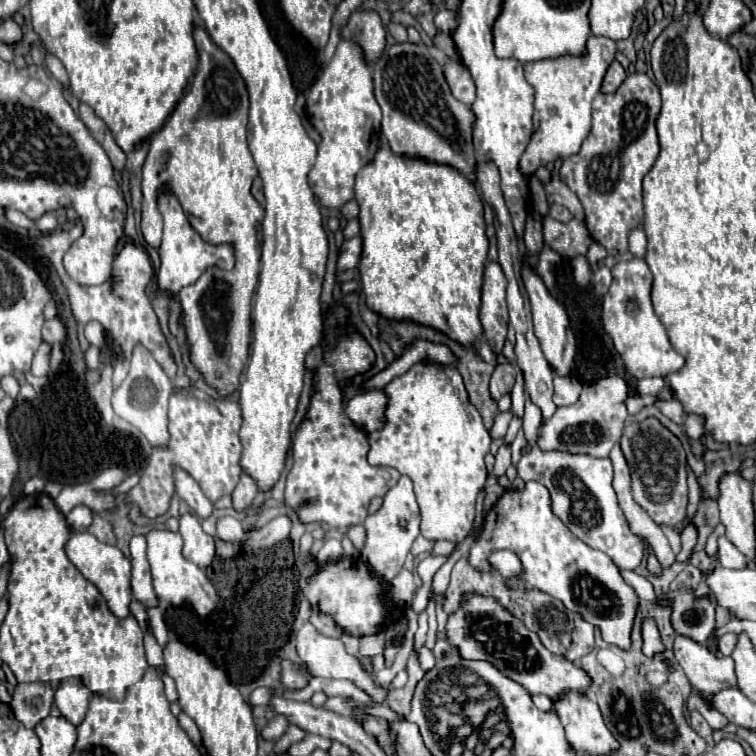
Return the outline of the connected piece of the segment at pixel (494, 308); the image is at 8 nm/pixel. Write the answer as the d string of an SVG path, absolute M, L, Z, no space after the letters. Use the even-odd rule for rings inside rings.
M488 262L484 270L482 286L482 308L480 322L484 326L484 336L490 340L496 354L502 352L508 328L508 310L506 310L506 276L498 262Z

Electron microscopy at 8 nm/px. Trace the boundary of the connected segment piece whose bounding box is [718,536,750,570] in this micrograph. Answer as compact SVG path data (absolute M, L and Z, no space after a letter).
M718 538L718 554L720 554L720 564L724 568L746 568L748 566L748 558L726 538Z

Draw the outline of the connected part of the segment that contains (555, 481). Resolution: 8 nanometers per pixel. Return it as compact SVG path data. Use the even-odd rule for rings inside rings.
M526 400L526 412L522 418L522 430L526 442L530 444L530 452L522 456L516 470L518 476L528 482L536 480L544 484L550 492L552 514L558 516L574 536L578 536L584 544L594 550L608 554L618 568L636 570L644 560L644 544L628 530L628 522L616 502L616 494L612 490L612 462L610 458L592 458L588 454L570 454L570 452L544 452L536 444L538 426L542 422L540 408Z

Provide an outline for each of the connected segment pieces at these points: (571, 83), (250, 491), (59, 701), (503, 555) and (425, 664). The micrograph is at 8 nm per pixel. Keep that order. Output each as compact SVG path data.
M590 36L582 56L544 58L524 66L526 80L534 88L534 131L530 144L520 158L520 168L526 176L532 176L540 166L546 166L548 162L556 162L560 158L564 160L580 150L592 126L590 104L600 92L602 78L608 66L614 62L614 54L614 40L604 36Z
M242 474L238 486L232 492L232 506L234 506L234 510L236 512L246 510L252 504L252 500L256 498L256 494L258 494L256 482L252 482L252 478L248 478L248 474Z
M66 678L56 690L56 706L70 724L78 726L88 710L90 696L92 692L78 678Z
M496 550L488 556L488 564L492 574L500 576L500 578L518 578L522 572L522 562L518 558L518 554L514 554L512 550Z
M422 646L422 648L418 650L418 658L420 658L420 666L422 666L426 672L428 672L428 670L432 670L432 666L436 664L432 650L428 650L426 646Z

